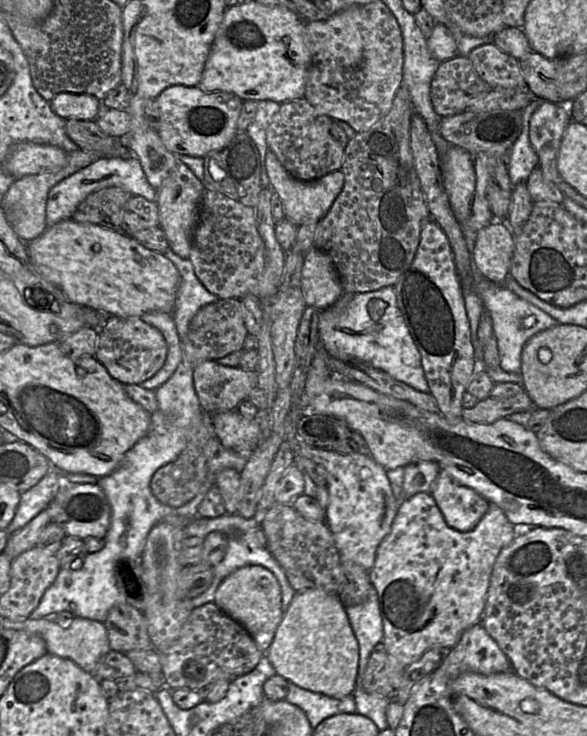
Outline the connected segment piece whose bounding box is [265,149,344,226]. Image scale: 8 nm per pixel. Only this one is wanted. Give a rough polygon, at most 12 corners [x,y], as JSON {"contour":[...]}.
{"contour":[[265,153],[273,193],[296,226],[319,222],[344,184],[340,170],[297,180]]}

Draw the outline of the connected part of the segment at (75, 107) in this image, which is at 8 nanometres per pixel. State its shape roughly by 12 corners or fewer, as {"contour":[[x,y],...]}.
{"contour":[[81,93],[49,101],[63,119],[95,120],[101,101]]}

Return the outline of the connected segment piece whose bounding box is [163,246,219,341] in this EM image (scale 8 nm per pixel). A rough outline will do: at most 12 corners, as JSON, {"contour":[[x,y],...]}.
{"contour":[[168,246],[163,255],[180,276],[172,313],[183,341],[191,320],[219,298],[197,278],[188,259]]}

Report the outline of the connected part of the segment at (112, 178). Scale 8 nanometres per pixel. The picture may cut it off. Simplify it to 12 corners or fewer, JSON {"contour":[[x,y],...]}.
{"contour":[[135,157],[100,158],[49,190],[47,227],[90,193],[117,187],[156,202]]}

